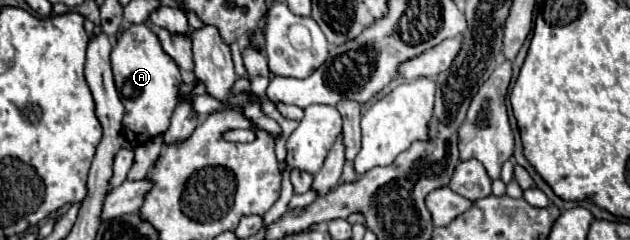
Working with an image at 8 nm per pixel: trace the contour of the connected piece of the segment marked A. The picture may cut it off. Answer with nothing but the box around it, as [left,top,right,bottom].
[112,23,180,145]

